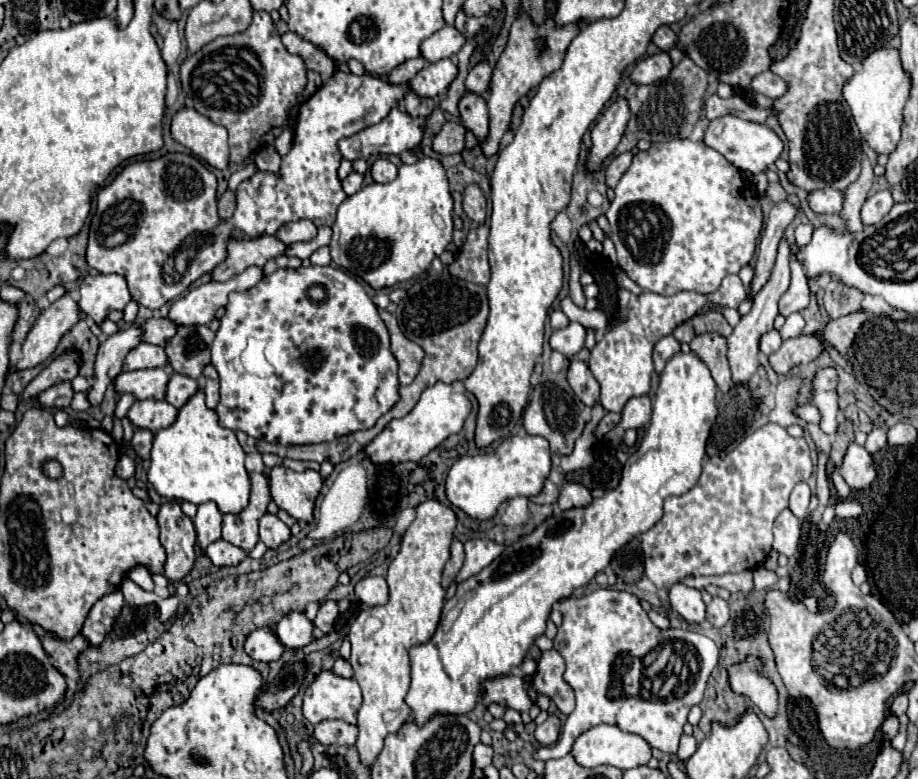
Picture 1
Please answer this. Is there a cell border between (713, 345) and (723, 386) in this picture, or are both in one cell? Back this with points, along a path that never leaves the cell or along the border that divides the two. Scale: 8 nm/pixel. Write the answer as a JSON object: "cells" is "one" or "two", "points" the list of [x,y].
{"cells":"one","points":[[720,366]]}

